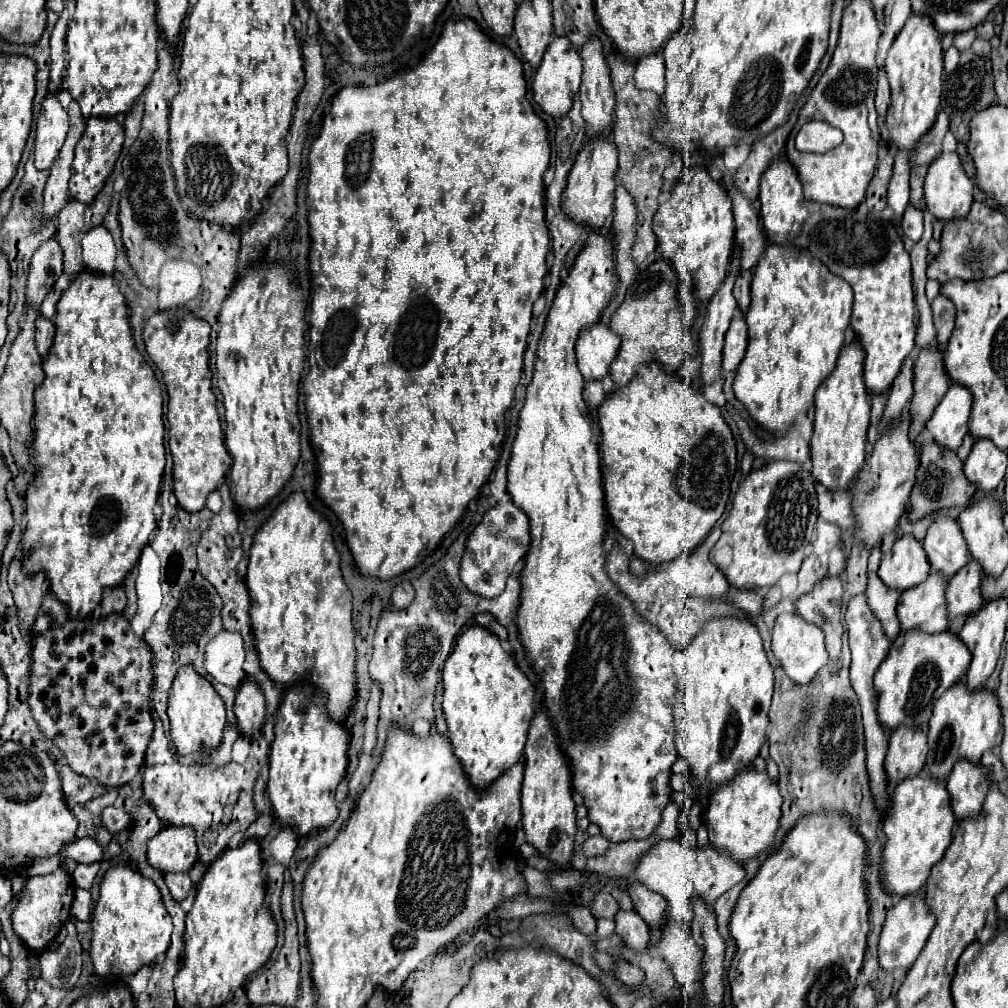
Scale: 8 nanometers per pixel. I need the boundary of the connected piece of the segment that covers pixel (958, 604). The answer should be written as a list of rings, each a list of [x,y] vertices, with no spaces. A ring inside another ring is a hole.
[[[969,561],[951,581],[947,583],[947,615],[949,621],[955,621],[957,617],[969,617],[971,613],[977,613],[983,607],[983,597],[981,597],[981,579],[983,573],[979,573],[979,565],[975,561]]]

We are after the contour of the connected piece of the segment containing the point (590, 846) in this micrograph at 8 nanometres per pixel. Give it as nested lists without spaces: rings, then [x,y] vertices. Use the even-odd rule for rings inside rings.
[[[595,835],[595,837],[589,837],[581,849],[587,857],[599,857],[607,851],[607,847],[609,847],[609,841],[603,835]]]

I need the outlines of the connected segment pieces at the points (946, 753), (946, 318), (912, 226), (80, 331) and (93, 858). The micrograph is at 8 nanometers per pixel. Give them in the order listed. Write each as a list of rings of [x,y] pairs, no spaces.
[[[963,681],[955,685],[955,689],[947,689],[947,693],[943,693],[943,697],[939,697],[939,701],[935,703],[929,721],[927,743],[929,753],[925,769],[937,781],[947,781],[953,765],[961,759],[979,763],[985,751],[1001,743],[1001,709],[995,693],[987,693],[983,689],[969,691]]]
[[[937,295],[937,299],[931,303],[933,307],[933,323],[937,329],[937,345],[941,351],[945,351],[945,345],[953,333],[953,325],[955,325],[955,305],[943,297]]]
[[[907,205],[905,213],[903,213],[903,221],[901,221],[901,231],[903,237],[911,243],[917,243],[923,235],[923,211],[919,207]]]
[[[81,271],[69,289],[61,295],[57,303],[55,315],[57,335],[49,349],[49,355],[43,359],[43,381],[35,389],[35,419],[33,419],[33,441],[31,441],[31,463],[35,465],[35,479],[29,483],[25,499],[25,531],[21,537],[21,553],[23,553],[23,571],[33,577],[39,571],[45,573],[49,581],[49,591],[67,605],[69,617],[87,619],[93,615],[97,605],[101,603],[101,595],[105,589],[115,589],[127,577],[127,573],[135,567],[141,557],[143,547],[149,543],[149,535],[155,531],[157,521],[153,517],[153,507],[157,503],[161,475],[165,467],[165,445],[163,445],[163,393],[161,385],[147,365],[143,355],[135,349],[131,327],[129,327],[129,309],[125,305],[125,295],[119,291],[117,281],[111,275],[97,275],[91,271]]]
[[[91,837],[77,839],[75,843],[65,845],[61,851],[63,851],[63,855],[65,855],[65,857],[75,859],[75,861],[85,863],[85,865],[101,863],[101,861],[103,861],[103,847],[99,845],[99,841],[97,841],[97,839],[91,839]]]

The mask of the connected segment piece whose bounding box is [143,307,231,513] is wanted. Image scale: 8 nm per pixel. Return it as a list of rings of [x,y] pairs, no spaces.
[[[167,309],[151,315],[143,327],[143,343],[153,363],[163,373],[169,395],[169,451],[173,457],[173,493],[179,505],[195,513],[205,507],[207,493],[215,491],[231,467],[231,455],[225,449],[223,429],[217,415],[217,397],[211,385],[209,369],[209,333],[211,325],[193,317],[189,309]]]

